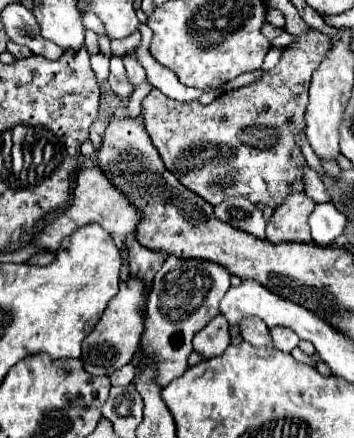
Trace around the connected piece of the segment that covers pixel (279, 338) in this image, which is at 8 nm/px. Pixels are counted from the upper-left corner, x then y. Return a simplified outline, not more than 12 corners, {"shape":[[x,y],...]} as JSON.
{"shape":[[272,328],[274,348],[290,352],[300,342],[294,330]]}

